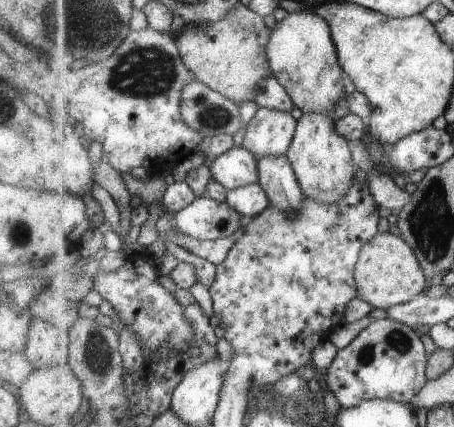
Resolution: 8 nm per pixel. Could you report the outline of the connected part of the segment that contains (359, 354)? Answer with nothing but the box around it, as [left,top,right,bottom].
[325,318,429,409]

